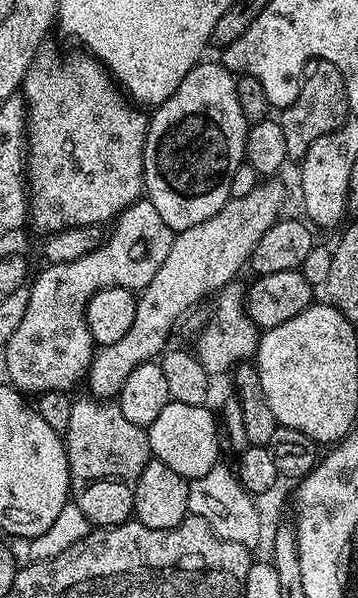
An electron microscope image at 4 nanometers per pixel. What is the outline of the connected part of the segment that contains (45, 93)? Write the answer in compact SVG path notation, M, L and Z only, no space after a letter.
M48 51L38 53L25 76L23 98L28 120L27 182L31 225L42 229L45 235L84 225L104 226L105 213L115 219L127 206L137 202L145 184L143 151L149 117L130 104L113 80L113 74L96 57L81 51L65 58Z

